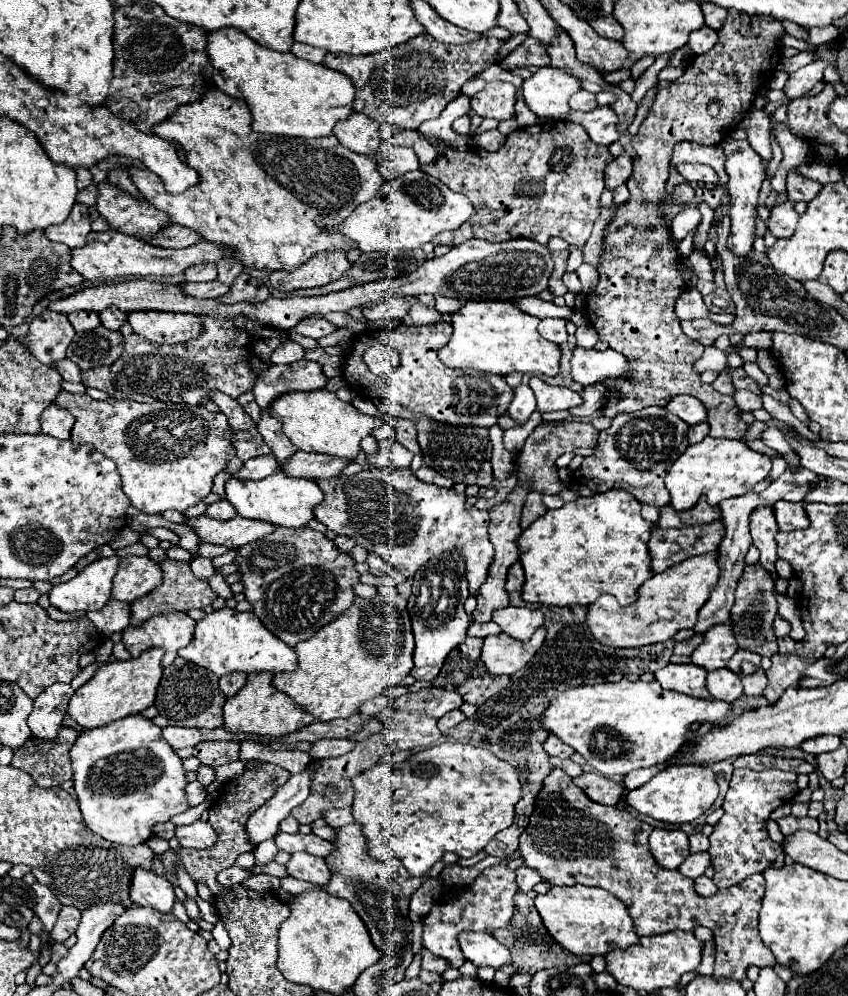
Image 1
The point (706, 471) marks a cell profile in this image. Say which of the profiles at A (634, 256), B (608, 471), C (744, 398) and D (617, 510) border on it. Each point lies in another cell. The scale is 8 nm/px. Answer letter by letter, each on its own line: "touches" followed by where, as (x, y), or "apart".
A: touches (724, 437)
B: touches (668, 470)
C: apart
D: apart

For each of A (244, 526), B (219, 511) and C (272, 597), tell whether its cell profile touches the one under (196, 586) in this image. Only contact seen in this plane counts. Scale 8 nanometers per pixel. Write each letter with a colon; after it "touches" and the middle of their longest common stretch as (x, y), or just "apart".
A: apart
B: apart
C: apart

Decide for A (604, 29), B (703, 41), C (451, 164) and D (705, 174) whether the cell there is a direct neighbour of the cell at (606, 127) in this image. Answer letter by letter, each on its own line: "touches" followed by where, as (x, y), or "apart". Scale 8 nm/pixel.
A: apart
B: apart
C: touches (587, 133)
D: apart

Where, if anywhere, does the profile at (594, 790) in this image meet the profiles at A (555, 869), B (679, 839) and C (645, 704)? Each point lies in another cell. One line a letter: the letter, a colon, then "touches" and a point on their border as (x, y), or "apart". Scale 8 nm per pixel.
A: touches (588, 796)
B: apart
C: touches (600, 773)

